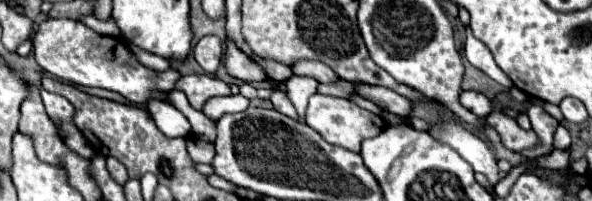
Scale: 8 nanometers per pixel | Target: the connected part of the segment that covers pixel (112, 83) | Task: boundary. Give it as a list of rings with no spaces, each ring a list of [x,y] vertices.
[[[74,19],[42,21],[32,43],[34,43],[34,57],[44,71],[76,85],[116,91],[124,95],[130,103],[144,105],[148,97],[164,99],[162,93],[172,91],[174,83],[182,77],[180,71],[176,69],[168,69],[164,73],[146,69],[142,63],[138,63],[138,59],[126,49],[126,45],[120,39],[98,35],[96,31],[88,29],[82,21]]]

